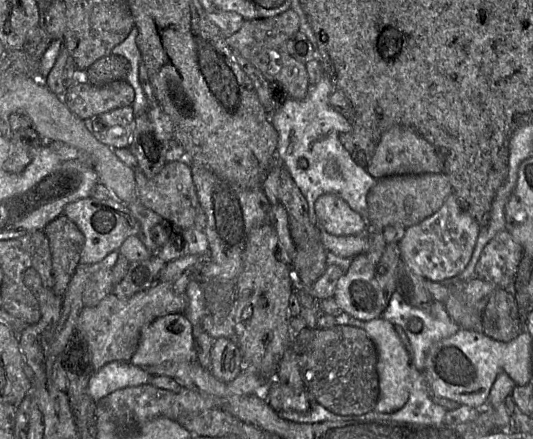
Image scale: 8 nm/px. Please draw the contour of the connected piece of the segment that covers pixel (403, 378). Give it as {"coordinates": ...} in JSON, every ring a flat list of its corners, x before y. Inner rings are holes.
{"coordinates":[[382,317,366,321,364,330,373,340,377,349,380,395,374,410,380,413,396,412,406,404,410,394,409,358,407,351,394,329,394,324]]}

